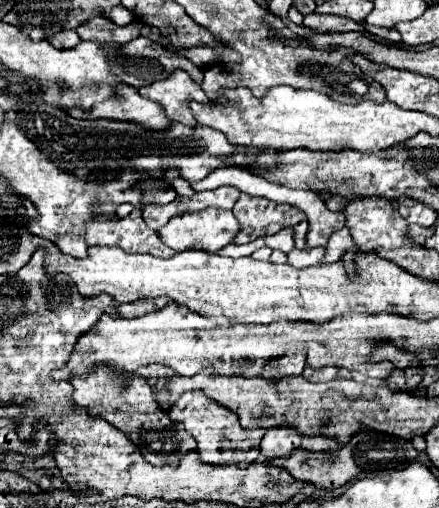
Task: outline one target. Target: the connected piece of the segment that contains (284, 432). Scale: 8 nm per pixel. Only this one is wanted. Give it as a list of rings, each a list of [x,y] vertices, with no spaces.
[[[269,429],[261,439],[261,455],[259,463],[267,463],[277,457],[289,457],[301,445],[301,435],[291,429]]]

